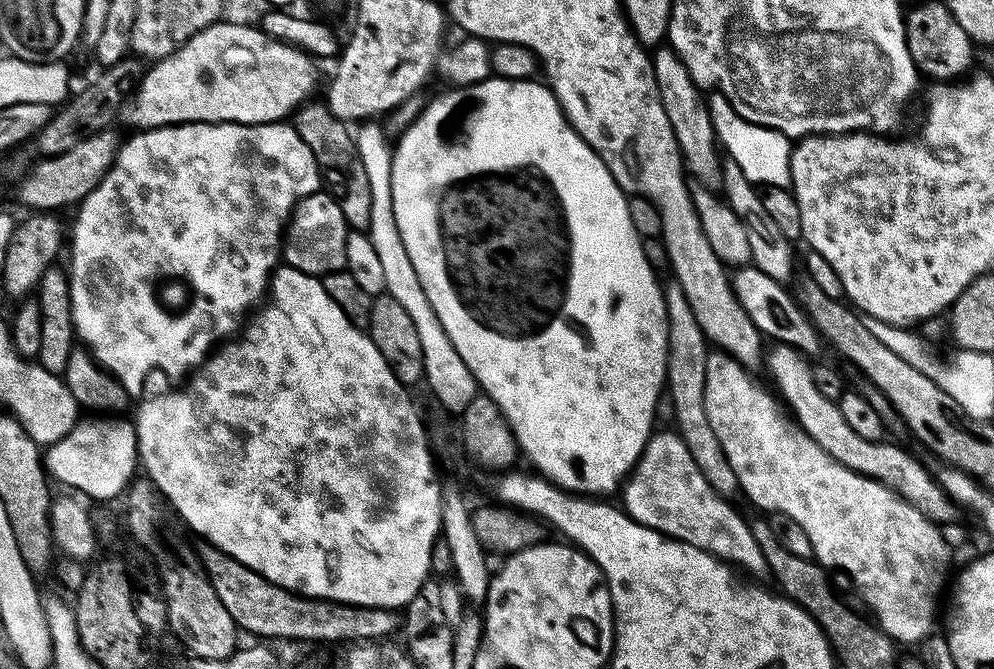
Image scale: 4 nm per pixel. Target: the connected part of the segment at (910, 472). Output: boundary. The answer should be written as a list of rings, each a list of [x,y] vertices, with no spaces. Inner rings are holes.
[[[776,342],[771,347],[772,349],[770,347],[767,349],[766,361],[768,360],[768,372],[772,375],[773,382],[776,383],[775,391],[782,400],[784,398],[783,403],[791,410],[804,433],[814,438],[814,442],[818,442],[818,446],[822,446],[826,454],[835,457],[848,468],[895,489],[900,496],[911,501],[916,508],[922,510],[932,520],[951,521],[957,515],[955,514],[958,511],[956,501],[948,497],[934,472],[931,472],[914,453],[907,452],[906,449],[899,448],[896,444],[888,444],[889,442],[884,440],[862,438],[862,434],[857,434],[846,423],[846,418],[842,418],[839,403],[826,398],[826,395],[818,390],[809,357],[788,344]]]

